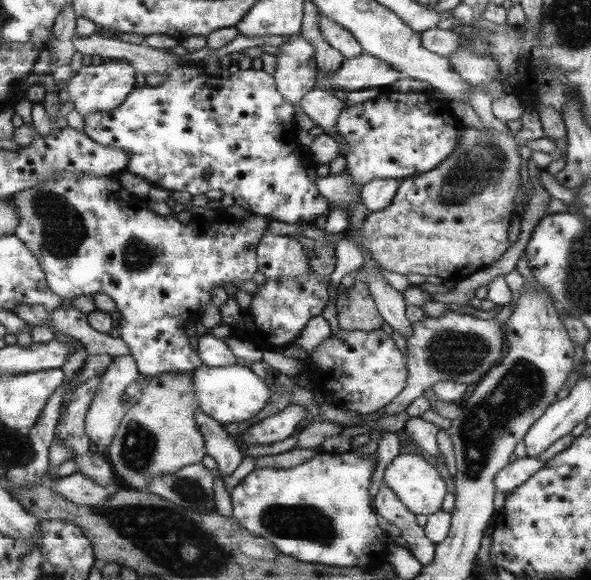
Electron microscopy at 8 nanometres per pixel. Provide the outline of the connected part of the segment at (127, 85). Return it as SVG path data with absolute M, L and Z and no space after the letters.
M111 59L105 60L100 65L84 65L77 71L68 82L66 88L69 92L71 101L75 104L75 108L82 116L92 116L99 112L115 112L127 100L132 89L136 88L135 67L133 67L128 59Z

